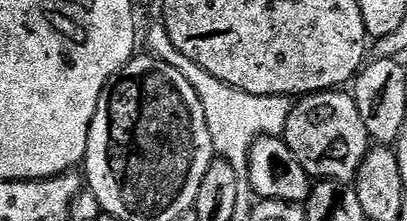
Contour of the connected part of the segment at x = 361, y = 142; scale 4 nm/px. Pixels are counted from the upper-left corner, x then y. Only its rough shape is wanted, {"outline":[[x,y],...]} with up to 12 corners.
{"outline":[[348,90],[311,92],[283,139],[316,180],[355,181],[370,137]]}

